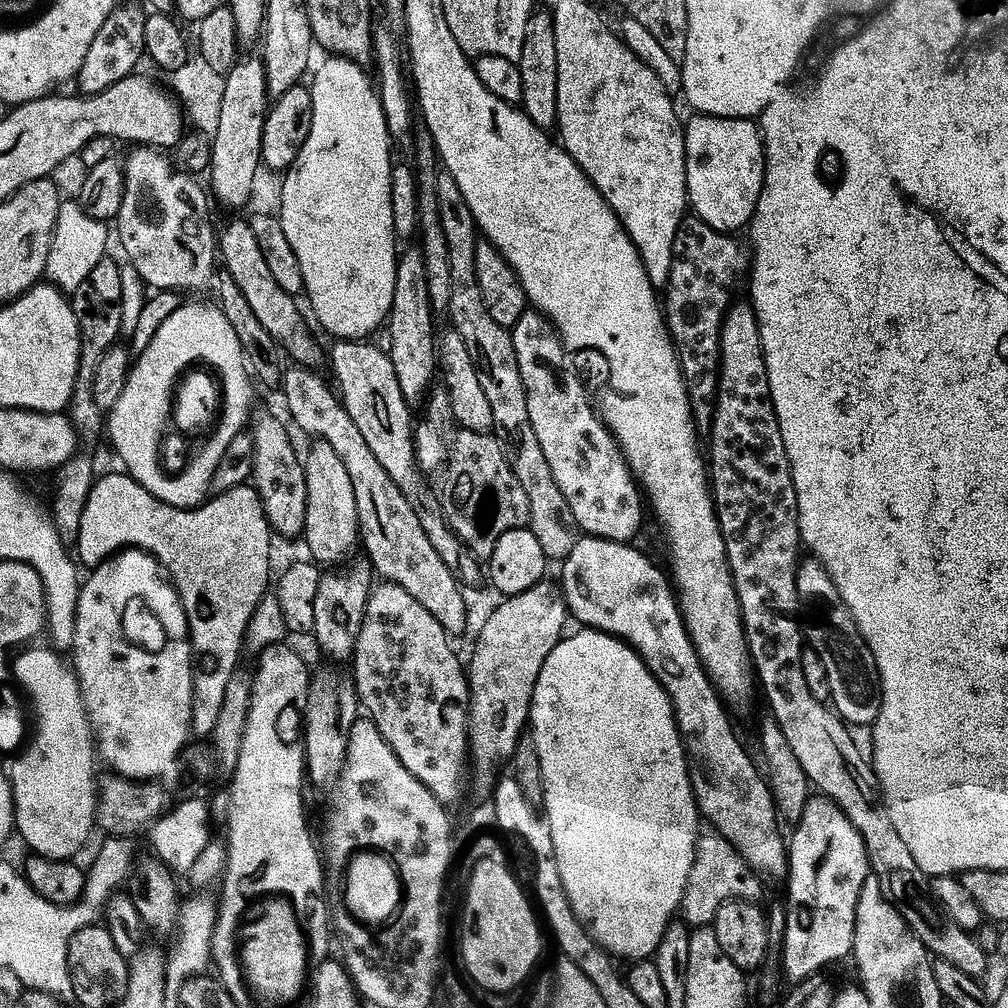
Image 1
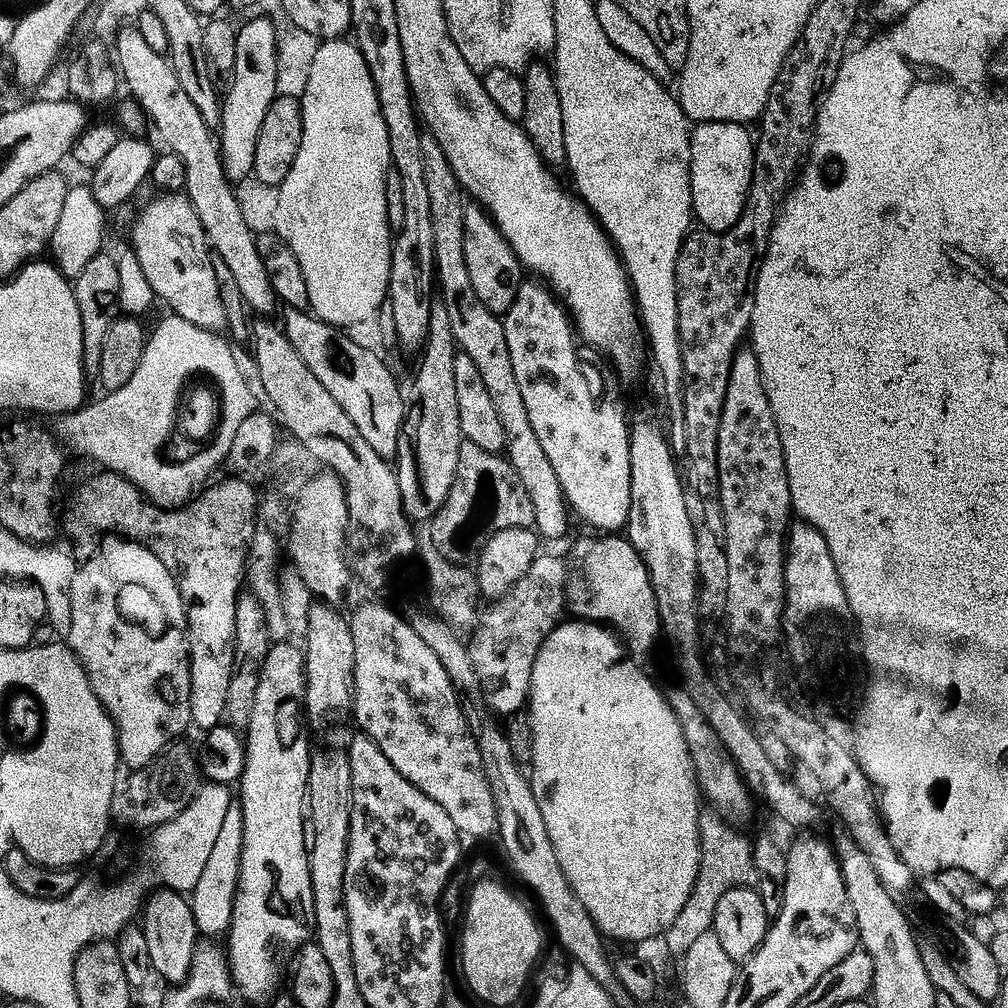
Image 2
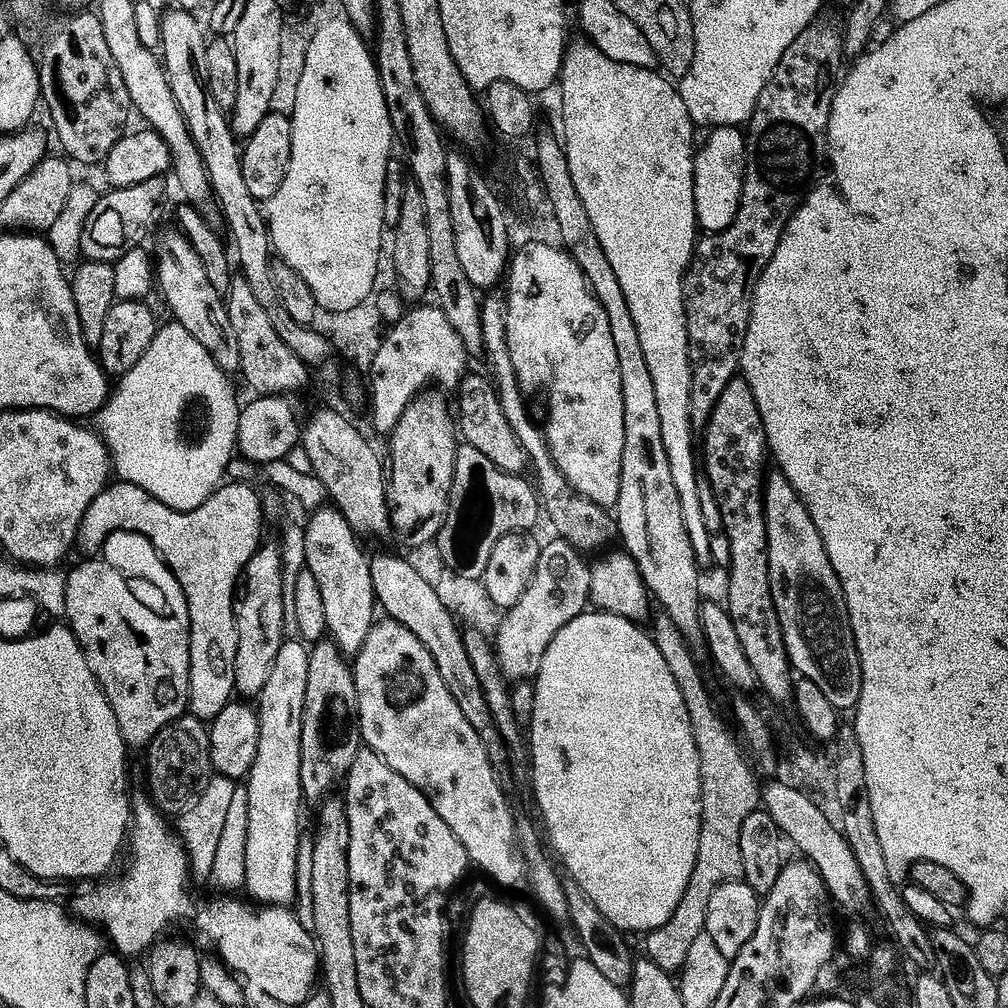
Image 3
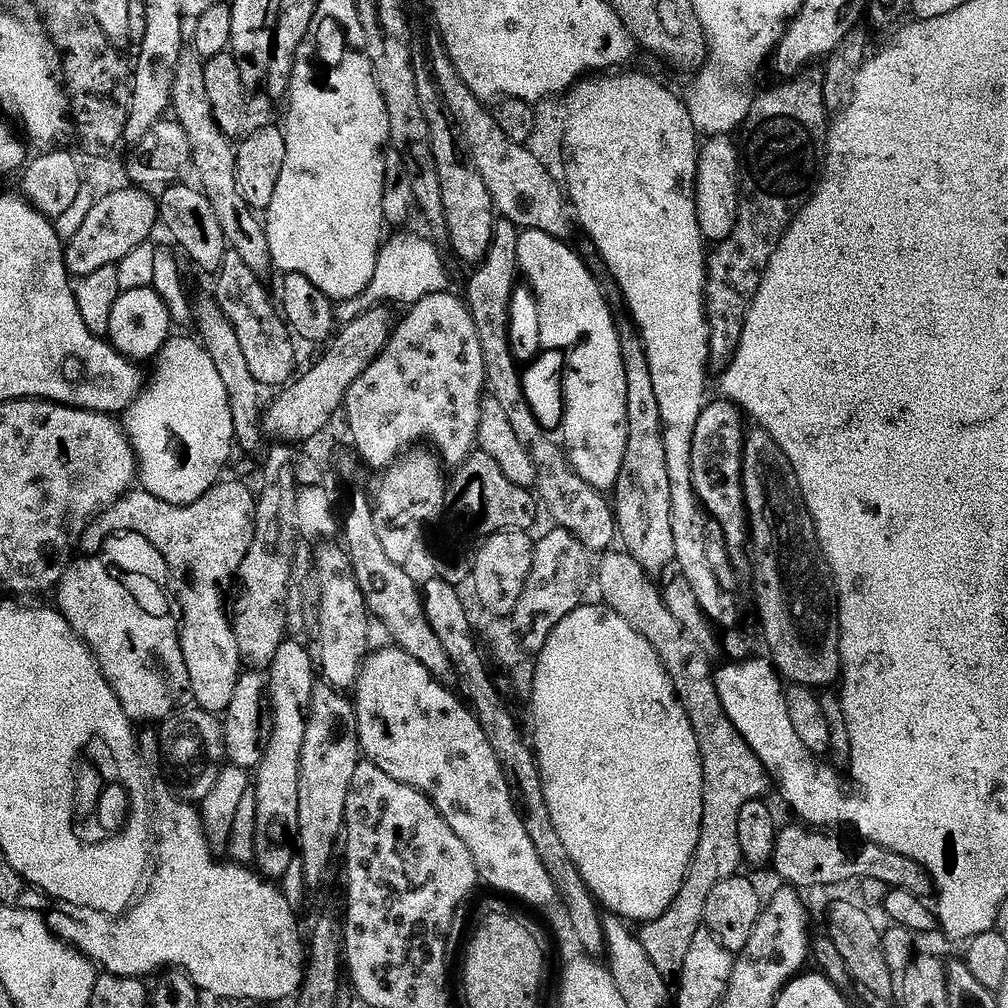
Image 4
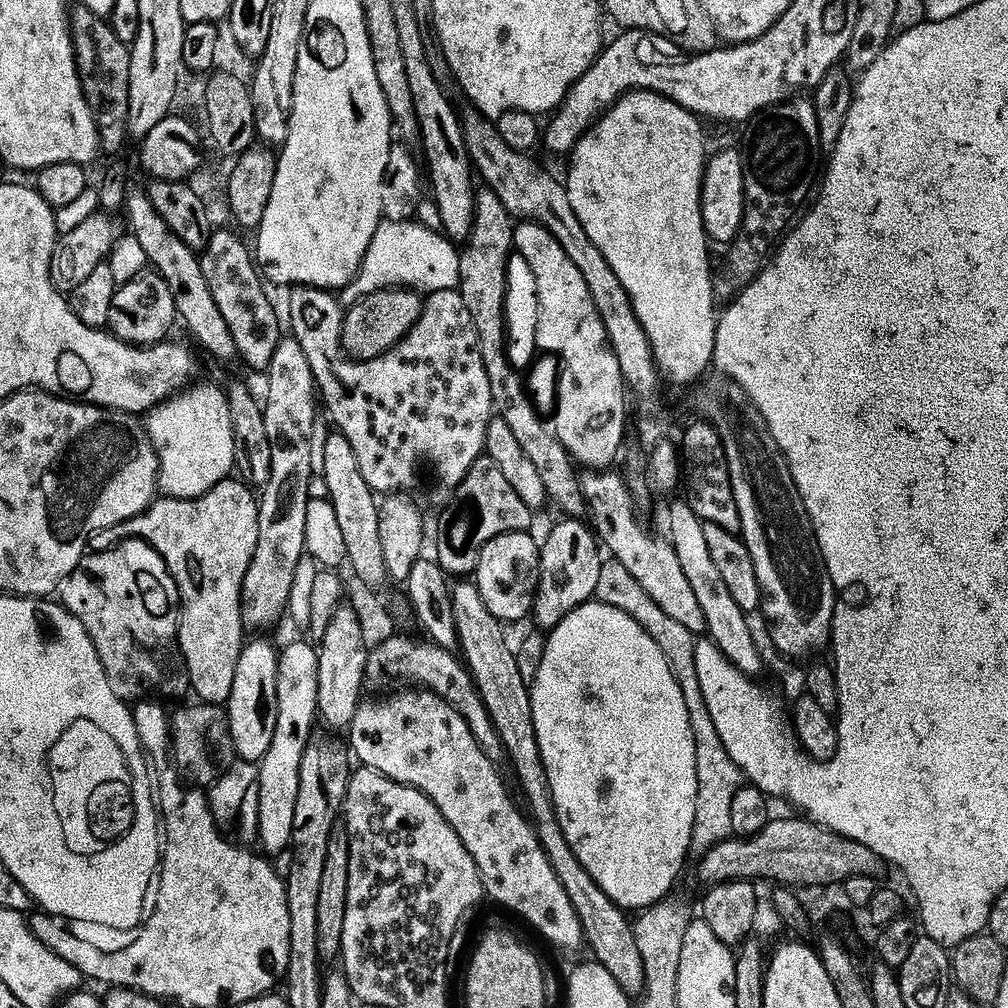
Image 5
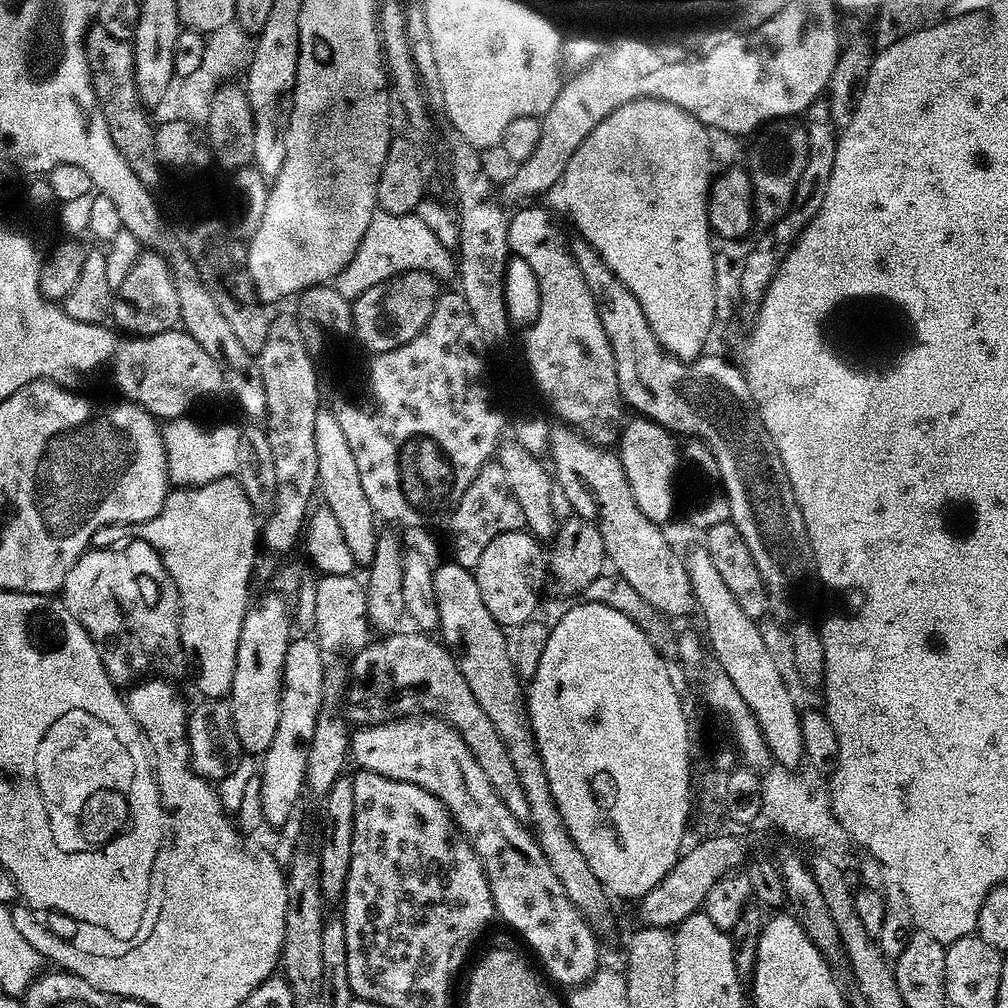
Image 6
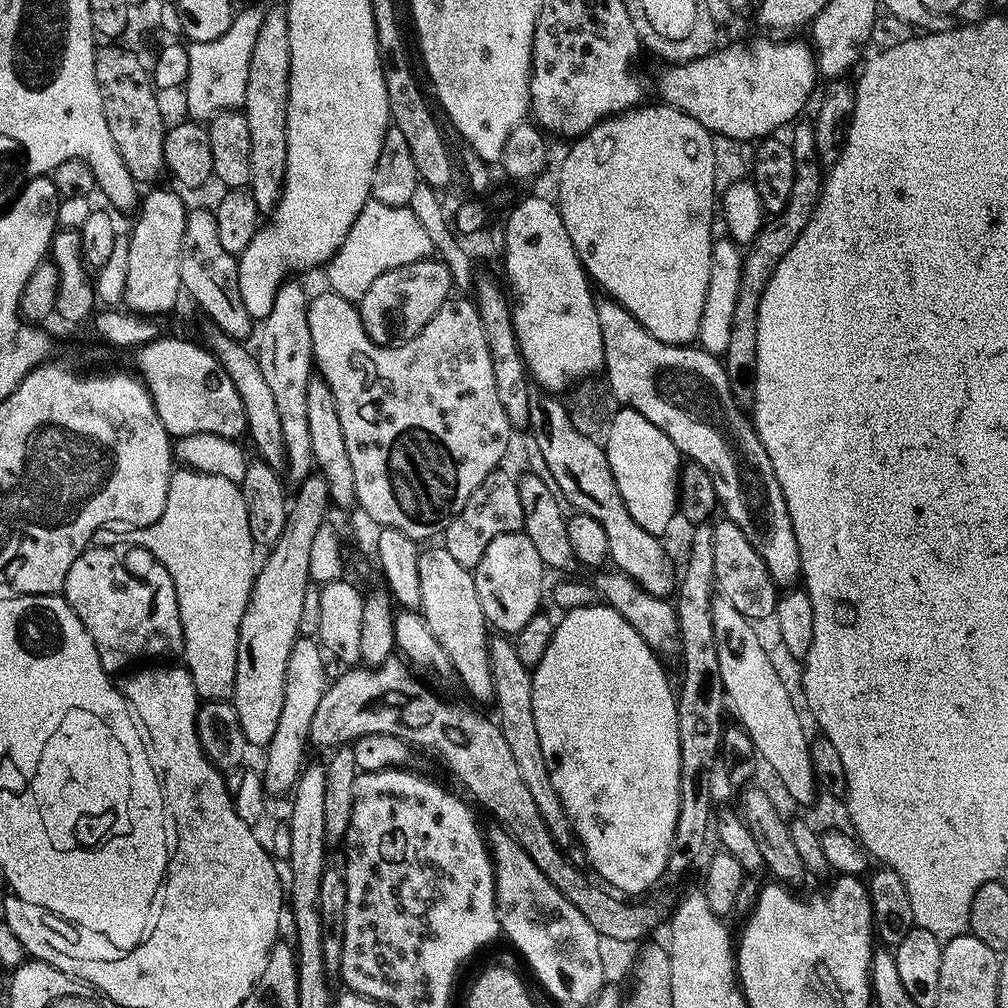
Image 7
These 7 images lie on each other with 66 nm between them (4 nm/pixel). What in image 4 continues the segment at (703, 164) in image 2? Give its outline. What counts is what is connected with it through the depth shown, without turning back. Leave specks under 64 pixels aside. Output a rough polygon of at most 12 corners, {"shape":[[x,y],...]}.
{"shape":[[711,137],[697,168],[699,230],[714,244],[733,232],[742,154]]}

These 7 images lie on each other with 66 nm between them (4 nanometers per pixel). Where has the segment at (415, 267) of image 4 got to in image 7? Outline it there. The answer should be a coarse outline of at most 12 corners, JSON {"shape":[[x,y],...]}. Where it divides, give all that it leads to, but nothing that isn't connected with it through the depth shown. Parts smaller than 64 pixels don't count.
{"shape":[[371,199],[327,287],[359,302],[382,274],[427,260],[410,207]]}

